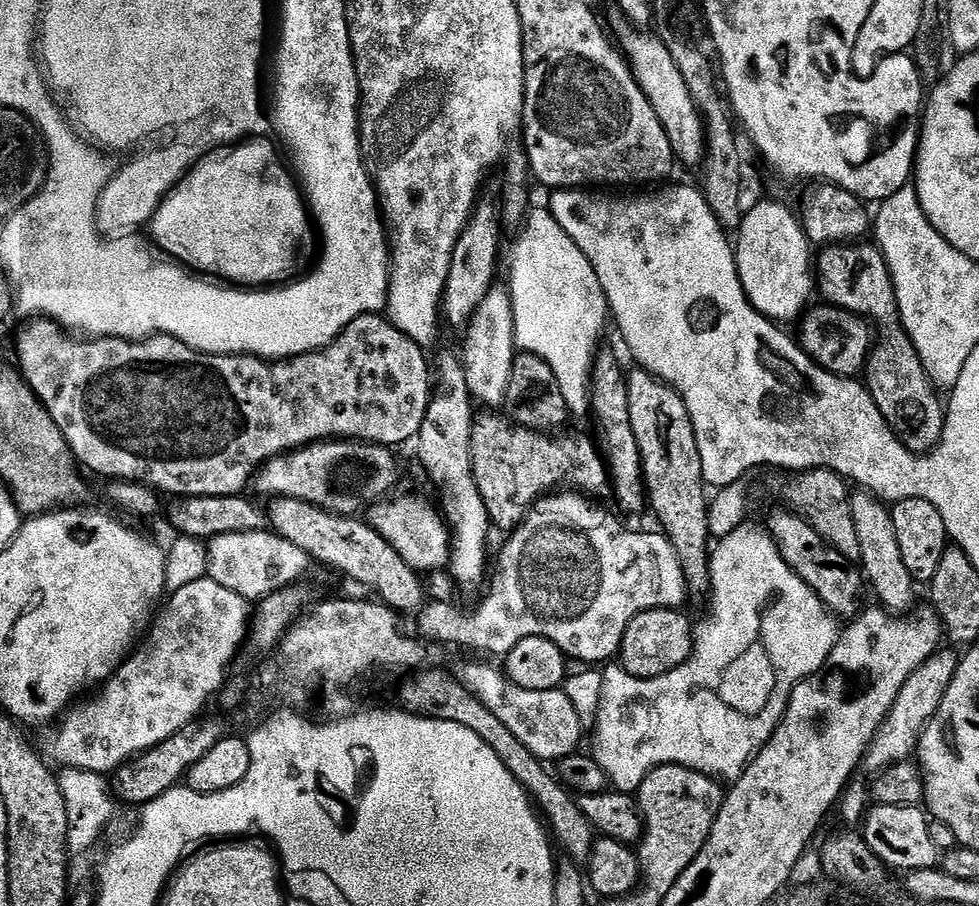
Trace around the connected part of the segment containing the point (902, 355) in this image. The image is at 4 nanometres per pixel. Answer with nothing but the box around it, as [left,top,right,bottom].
[814,242,946,458]

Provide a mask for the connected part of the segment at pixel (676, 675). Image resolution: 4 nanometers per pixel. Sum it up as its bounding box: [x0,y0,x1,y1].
[590,524,838,793]

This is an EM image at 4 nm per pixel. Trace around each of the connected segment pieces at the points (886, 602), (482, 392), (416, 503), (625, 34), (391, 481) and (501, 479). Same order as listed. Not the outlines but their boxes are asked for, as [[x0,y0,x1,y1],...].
[[850,490,914,614],[462,290,518,410],[370,496,451,574],[612,18,706,165],[254,440,396,517],[471,414,610,532]]

